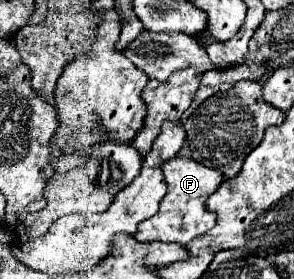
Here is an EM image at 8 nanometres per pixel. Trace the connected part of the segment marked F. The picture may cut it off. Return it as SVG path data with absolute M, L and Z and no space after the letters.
M175 156L161 164L167 182L167 194L159 204L159 212L143 222L139 222L135 238L149 242L149 240L163 240L163 242L179 242L187 244L193 238L205 234L215 224L215 214L207 208L207 198L219 188L223 182L223 174L217 168L207 168L201 162L195 162L185 156Z

